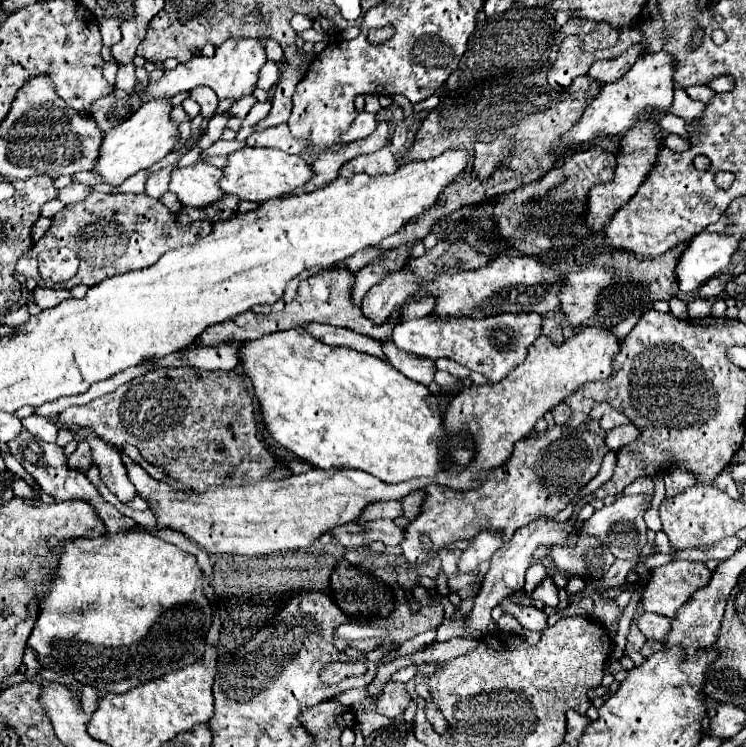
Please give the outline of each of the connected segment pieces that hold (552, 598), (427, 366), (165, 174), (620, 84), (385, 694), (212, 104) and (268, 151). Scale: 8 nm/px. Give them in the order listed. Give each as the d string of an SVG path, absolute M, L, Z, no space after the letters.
M544 578L534 592L526 594L526 598L540 600L540 602L544 602L544 606L550 606L550 608L558 608L558 588L552 582L552 578Z
M386 340L384 342L384 354L386 354L386 360L398 372L402 372L406 378L410 378L410 380L414 380L418 384L424 384L424 386L428 386L434 380L434 374L436 374L434 360L412 356L412 354L396 348L392 344L392 340Z
M176 163L168 166L168 168L164 168L164 170L160 170L160 172L154 172L154 174L148 178L148 182L146 182L146 194L148 194L148 196L160 198L162 194L168 192L170 172L172 172L172 168L175 168L175 166Z
M648 52L642 54L636 64L616 82L604 84L600 94L588 104L588 108L584 110L584 116L578 120L578 124L568 132L568 136L564 136L562 144L552 146L552 150L562 152L564 148L576 144L576 142L588 142L596 136L620 136L624 132L628 132L632 128L634 122L638 122L640 118L648 118L654 116L658 120L658 124L664 128L666 134L686 134L686 122L680 116L674 116L670 112L672 106L672 92L674 92L674 66L676 60L670 52Z
M388 682L386 688L382 690L380 698L378 698L378 712L388 716L388 718L396 718L400 714L404 714L404 710L410 704L410 694L406 692L406 686L400 682Z
M198 86L191 90L190 98L192 98L192 100L196 100L196 102L200 104L200 108L202 108L202 110L200 110L200 114L204 116L204 120L206 120L206 118L210 118L210 116L214 114L216 106L218 106L218 98L216 98L215 92L206 86Z
M246 146L228 156L228 164L224 168L224 180L220 180L220 188L226 194L238 196L240 200L262 204L266 200L274 200L274 198L294 192L296 188L302 188L312 176L314 176L312 166L300 156L290 156L282 150L272 150L272 148L248 148Z

